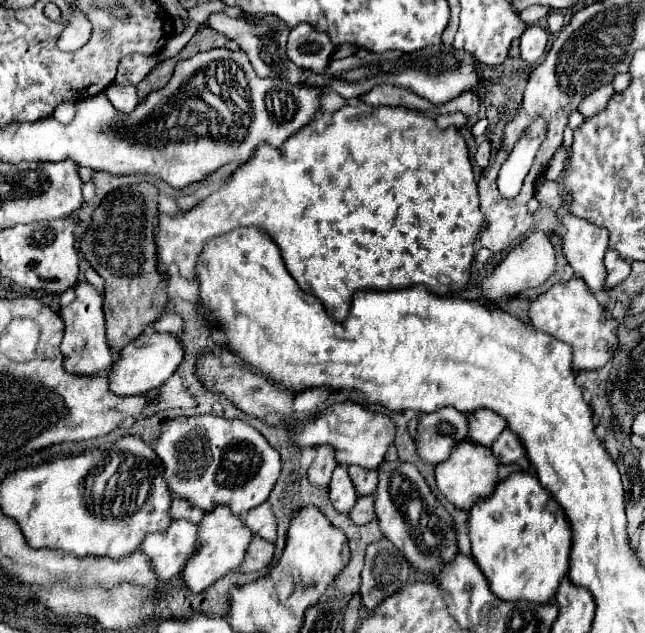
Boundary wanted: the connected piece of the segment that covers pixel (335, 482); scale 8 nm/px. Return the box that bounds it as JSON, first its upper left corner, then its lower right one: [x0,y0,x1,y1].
[329,466,357,512]

